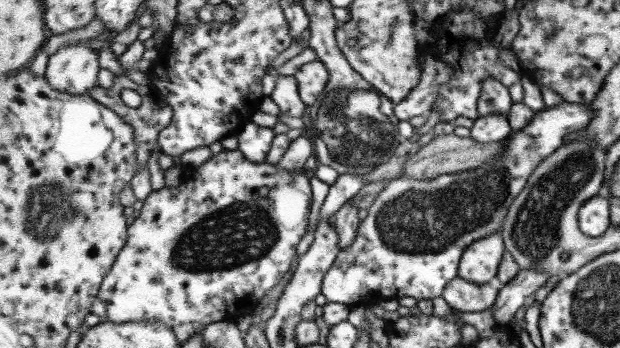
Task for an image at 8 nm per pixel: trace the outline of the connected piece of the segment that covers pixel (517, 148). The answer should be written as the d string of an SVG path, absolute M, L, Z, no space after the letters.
M564 101L555 107L536 113L535 120L532 120L524 130L512 132L511 136L506 139L508 142L506 142L506 145L503 148L501 158L487 162L486 166L459 173L442 174L442 176L433 178L432 180L416 180L411 179L410 177L390 179L387 182L387 185L380 191L374 204L370 206L367 217L360 223L354 244L352 244L352 246L348 245L348 248L344 248L340 251L332 268L327 272L327 276L324 277L322 294L330 302L341 302L342 304L349 304L354 307L370 307L373 304L381 304L387 299L399 299L404 298L404 296L411 296L416 300L438 298L438 296L442 297L447 284L459 277L458 266L461 263L464 251L477 240L492 236L495 232L499 232L503 229L506 215L508 214L508 211L510 211L512 203L514 203L514 200L516 200L516 198L523 192L524 188L527 187L532 173L543 163L543 159L547 159L551 154L558 151L560 147L564 146L564 136L566 136L566 134L582 131L584 128L588 128L588 126L592 124L592 118L594 118L595 115L593 111L594 109L590 107L590 104L576 104Z

